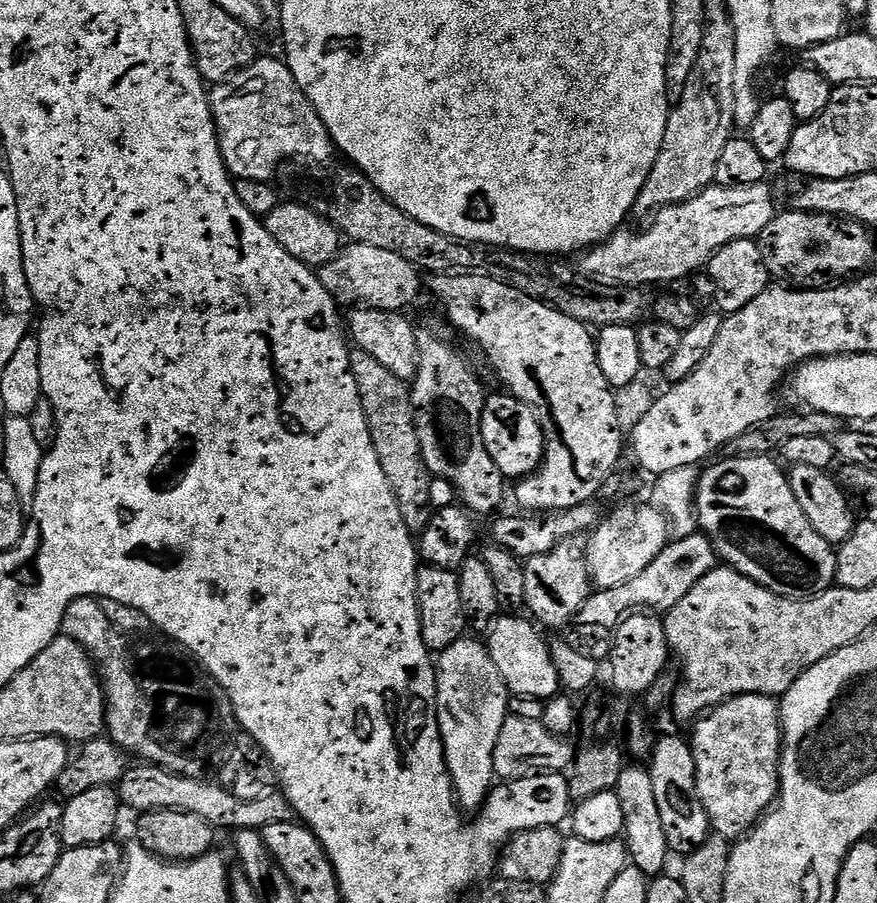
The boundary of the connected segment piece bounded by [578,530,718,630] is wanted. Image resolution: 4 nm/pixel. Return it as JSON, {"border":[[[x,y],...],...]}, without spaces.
{"border":[[[697,530],[681,540],[673,539],[642,570],[642,574],[634,574],[622,586],[610,586],[593,591],[584,605],[580,607],[578,620],[589,624],[592,628],[608,628],[614,630],[626,616],[631,616],[637,610],[655,610],[657,613],[666,614],[694,588],[697,582],[706,578],[718,567],[718,556],[712,546],[712,540],[703,532]]]}

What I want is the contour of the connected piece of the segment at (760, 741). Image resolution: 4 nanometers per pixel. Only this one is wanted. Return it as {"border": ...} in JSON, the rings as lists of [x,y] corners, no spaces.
{"border":[[[735,696],[733,700],[719,704],[711,712],[699,717],[694,727],[696,729],[690,735],[690,743],[696,767],[698,798],[708,815],[711,831],[717,837],[735,842],[747,836],[760,823],[760,817],[775,804],[780,795],[780,705],[775,696]]]}

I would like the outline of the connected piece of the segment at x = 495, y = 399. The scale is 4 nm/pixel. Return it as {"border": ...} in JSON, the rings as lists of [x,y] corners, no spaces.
{"border":[[[489,395],[485,399],[480,419],[480,437],[494,466],[498,466],[500,473],[509,481],[516,482],[523,477],[531,476],[540,467],[546,447],[546,428],[545,425],[540,425],[535,407],[518,402],[515,395],[507,395]]]}

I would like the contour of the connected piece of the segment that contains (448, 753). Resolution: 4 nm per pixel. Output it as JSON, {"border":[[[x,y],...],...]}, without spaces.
{"border":[[[461,638],[449,648],[439,653],[434,664],[436,670],[436,717],[440,720],[440,741],[444,744],[444,761],[452,779],[452,787],[458,797],[461,809],[476,810],[494,787],[496,767],[494,766],[494,750],[498,742],[498,734],[502,734],[502,726],[508,721],[508,701],[510,693],[502,682],[502,674],[498,674],[498,666],[494,666],[494,658],[490,658],[487,643]]]}

